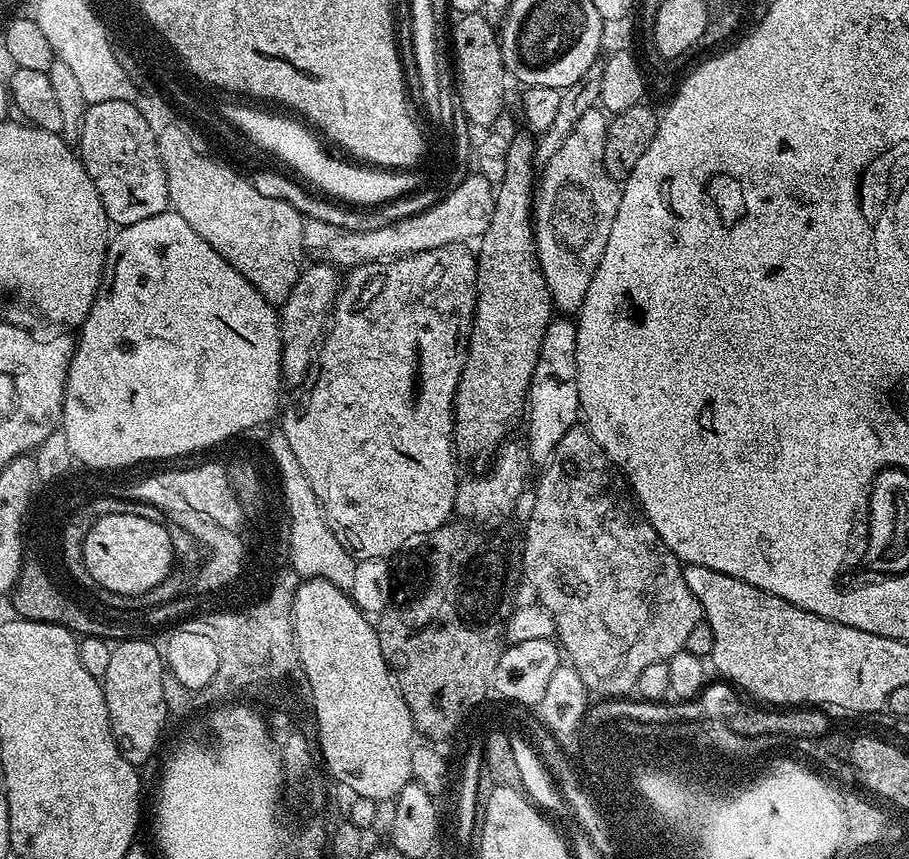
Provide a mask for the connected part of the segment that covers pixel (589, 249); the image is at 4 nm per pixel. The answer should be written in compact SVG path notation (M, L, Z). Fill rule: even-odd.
M593 110L582 114L578 126L570 130L570 138L562 142L558 154L543 165L542 177L538 182L538 201L534 206L536 257L540 260L540 269L548 283L555 311L560 314L579 313L584 305L586 290L590 290L594 270L598 270L602 250L606 250L606 238L610 238L610 226L614 226L614 214L618 214L622 188L610 178L604 165L607 133L608 120L603 111Z

